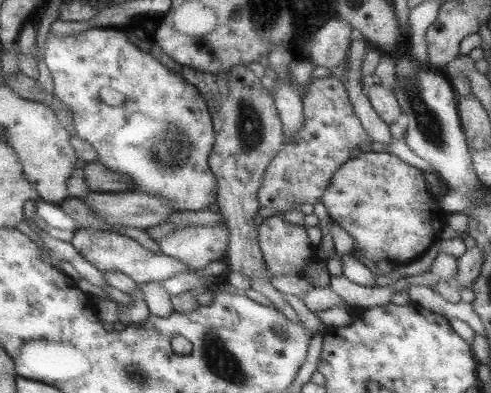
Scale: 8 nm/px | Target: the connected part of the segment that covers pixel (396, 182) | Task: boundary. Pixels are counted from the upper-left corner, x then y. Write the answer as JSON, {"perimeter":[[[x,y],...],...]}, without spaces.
{"perimeter":[[[360,153],[346,161],[334,172],[318,201],[326,208],[329,219],[355,241],[354,253],[376,263],[390,260],[400,265],[418,258],[439,238],[446,223],[445,213],[428,191],[422,171],[390,153]]]}

